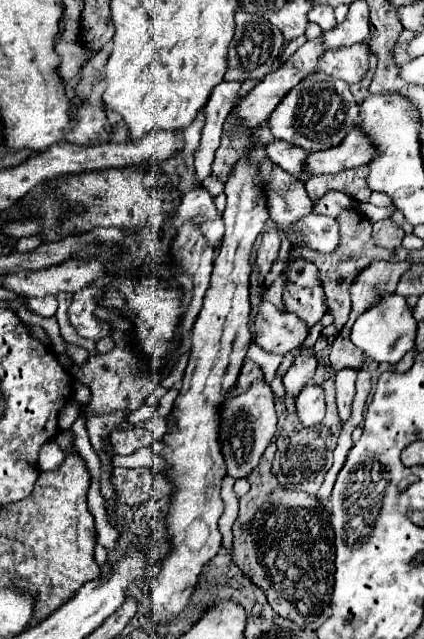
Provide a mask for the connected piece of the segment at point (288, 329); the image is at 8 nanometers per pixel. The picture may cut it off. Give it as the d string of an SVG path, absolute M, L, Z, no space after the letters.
M262 301L262 307L256 315L256 345L260 345L268 353L284 355L300 347L306 335L306 323L298 315L282 311L268 301Z

